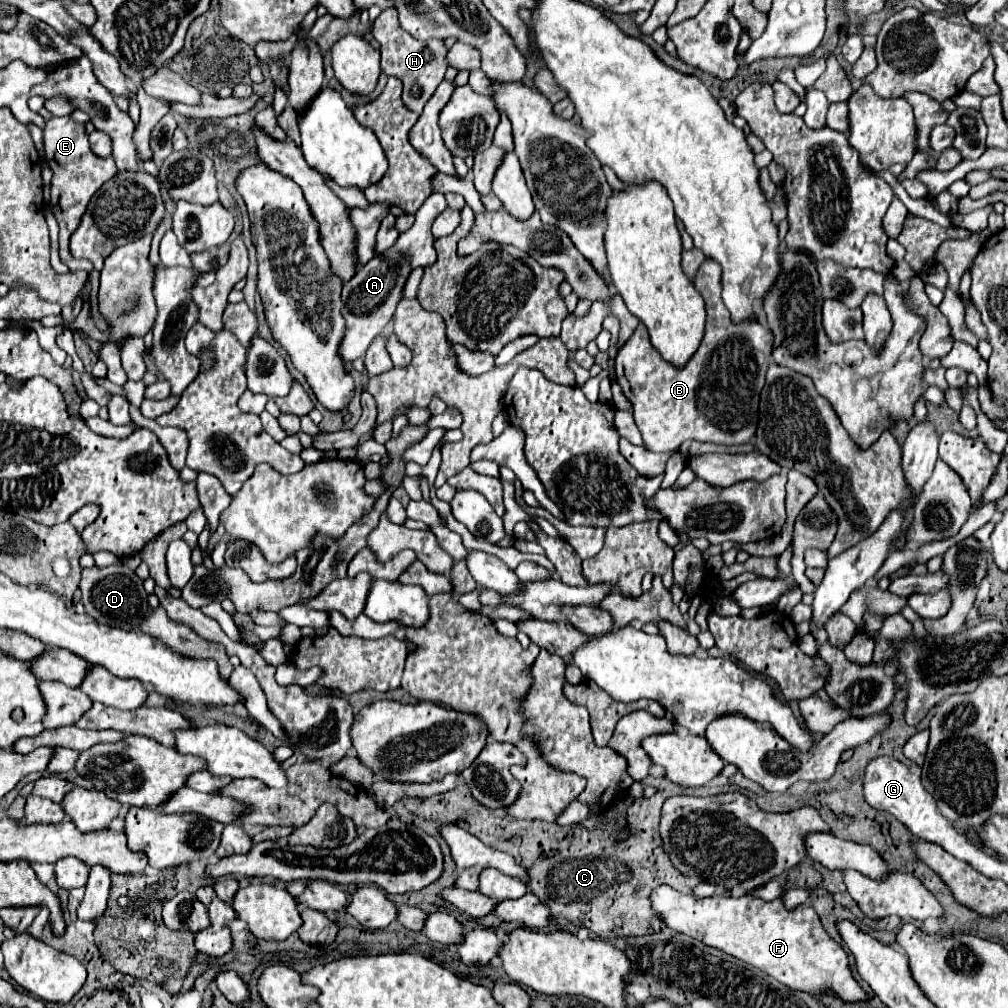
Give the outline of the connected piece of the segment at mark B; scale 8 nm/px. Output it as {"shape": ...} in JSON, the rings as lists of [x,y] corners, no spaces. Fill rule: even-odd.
{"shape":[[[705,259],[699,267],[695,289],[705,299],[707,329],[699,351],[685,369],[677,369],[659,357],[643,323],[615,357],[617,383],[633,403],[635,423],[653,453],[673,453],[687,439],[741,445],[755,437],[759,393],[765,385],[773,335],[759,321],[731,323],[721,299],[721,269],[713,259]]]}

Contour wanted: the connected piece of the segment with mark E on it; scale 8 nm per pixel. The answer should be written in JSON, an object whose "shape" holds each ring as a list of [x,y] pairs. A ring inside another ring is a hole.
{"shape":[[[69,115],[67,117],[53,117],[45,125],[45,159],[47,165],[53,171],[53,181],[51,181],[51,209],[53,215],[59,223],[59,256],[71,270],[83,270],[90,273],[94,267],[87,259],[74,260],[69,250],[70,237],[77,229],[81,215],[87,209],[87,203],[91,197],[97,193],[97,189],[115,177],[117,167],[113,157],[99,159],[89,147],[87,131],[83,123],[73,121]]]}

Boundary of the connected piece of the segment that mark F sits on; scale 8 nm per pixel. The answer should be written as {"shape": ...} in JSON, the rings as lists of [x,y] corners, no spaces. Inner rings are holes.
{"shape":[[[659,885],[651,891],[653,909],[661,913],[667,927],[677,933],[685,933],[693,939],[703,941],[709,947],[715,947],[735,959],[741,959],[783,985],[805,991],[809,995],[833,995],[843,1003],[869,1001],[869,995],[855,981],[845,949],[833,941],[813,907],[801,905],[795,911],[785,909],[781,899],[763,901],[757,897],[693,897],[683,895],[669,885]]]}

